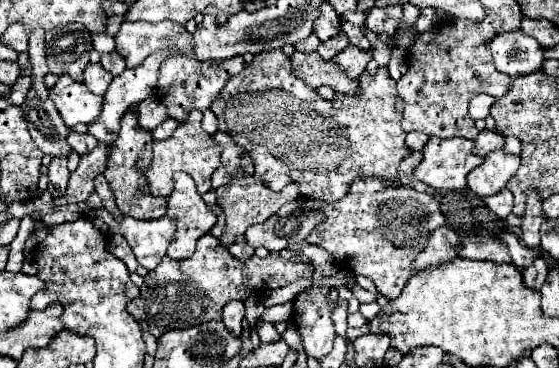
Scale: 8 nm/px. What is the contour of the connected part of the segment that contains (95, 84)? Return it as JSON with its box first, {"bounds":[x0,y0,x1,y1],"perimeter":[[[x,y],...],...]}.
{"bounds":[84,63,112,95],"perimeter":[[[90,63],[90,65],[84,69],[84,85],[86,85],[92,93],[96,93],[96,95],[104,95],[106,89],[108,89],[108,85],[110,85],[110,81],[112,81],[112,75],[110,75],[108,71],[104,71],[98,63],[96,63],[96,65]]]}

